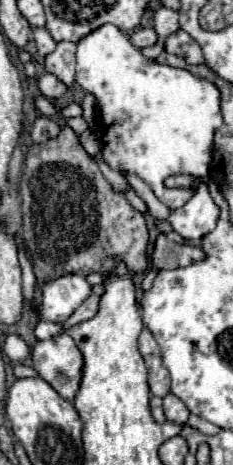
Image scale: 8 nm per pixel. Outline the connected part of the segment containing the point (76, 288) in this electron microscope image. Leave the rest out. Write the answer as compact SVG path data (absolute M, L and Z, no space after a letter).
M65 275L41 287L43 303L37 309L41 321L65 323L71 313L91 295L91 285L81 275Z

